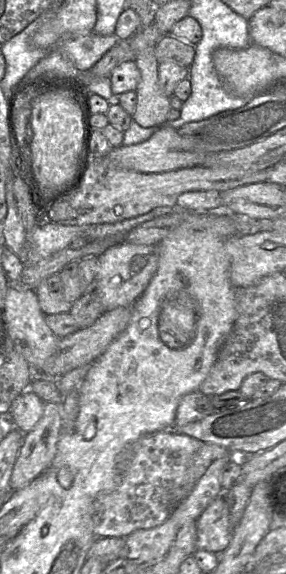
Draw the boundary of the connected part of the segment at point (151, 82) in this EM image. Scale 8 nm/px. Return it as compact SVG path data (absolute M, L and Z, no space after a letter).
M155 45L140 51L134 62L141 78L135 90L137 105L132 115L133 120L140 126L159 127L167 122L170 106L170 97L160 88L158 79L159 62L155 56Z

